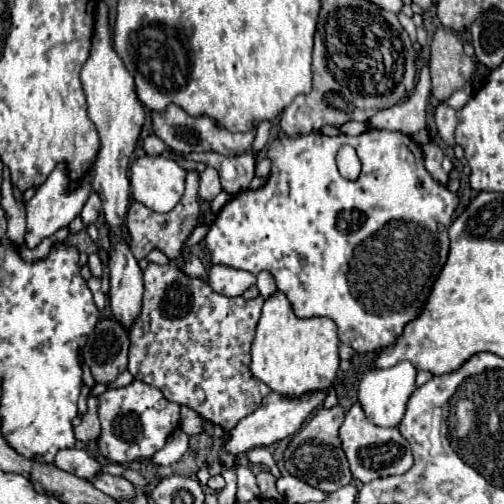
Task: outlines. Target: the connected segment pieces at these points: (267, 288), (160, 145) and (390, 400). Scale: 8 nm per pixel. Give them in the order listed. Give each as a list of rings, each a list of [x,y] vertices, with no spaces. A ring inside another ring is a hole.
[[[261,271],[261,273],[257,275],[257,287],[259,287],[259,291],[261,291],[261,295],[263,295],[265,299],[271,297],[271,295],[277,291],[277,285],[275,285],[273,275],[271,275],[269,271]]]
[[[149,135],[145,141],[143,141],[143,149],[147,155],[161,155],[167,147],[165,143],[157,137],[157,135]]]
[[[401,361],[389,369],[369,369],[359,381],[359,403],[373,425],[379,427],[397,427],[405,415],[407,401],[415,387],[415,367],[409,361]]]

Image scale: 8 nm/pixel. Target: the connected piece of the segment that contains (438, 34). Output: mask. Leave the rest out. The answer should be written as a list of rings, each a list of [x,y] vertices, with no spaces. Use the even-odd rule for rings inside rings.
[[[437,29],[431,41],[431,59],[429,59],[429,69],[431,69],[431,95],[437,101],[445,101],[453,95],[453,91],[463,89],[473,73],[473,61],[463,53],[463,43],[457,37],[455,31],[451,29]]]

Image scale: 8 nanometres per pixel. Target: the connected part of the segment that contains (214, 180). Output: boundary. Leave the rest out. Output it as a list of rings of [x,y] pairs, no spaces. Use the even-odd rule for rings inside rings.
[[[207,167],[201,173],[201,187],[199,187],[199,197],[203,201],[213,201],[221,193],[221,183],[219,183],[219,173],[213,167]]]

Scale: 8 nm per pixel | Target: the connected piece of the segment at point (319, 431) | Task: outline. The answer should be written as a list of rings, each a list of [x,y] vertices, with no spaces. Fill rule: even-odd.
[[[333,407],[333,409],[321,409],[317,411],[311,421],[307,421],[291,439],[291,443],[285,449],[285,469],[301,479],[303,483],[321,489],[323,493],[333,493],[345,485],[349,485],[353,481],[353,475],[349,471],[349,463],[347,457],[341,449],[341,441],[337,437],[337,431],[343,423],[343,415],[345,411],[341,407]]]

